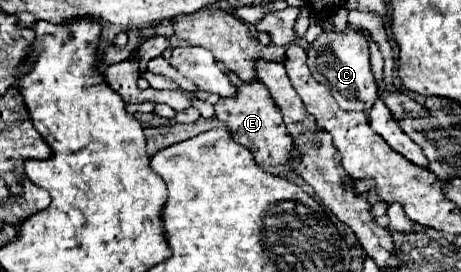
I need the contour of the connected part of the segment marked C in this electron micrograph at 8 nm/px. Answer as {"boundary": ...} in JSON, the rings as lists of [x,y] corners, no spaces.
{"boundary":[[[344,28],[342,32],[336,30],[324,30],[308,48],[308,68],[316,82],[324,84],[338,106],[342,110],[368,110],[374,104],[374,98],[378,96],[378,88],[374,84],[372,72],[370,72],[370,58],[368,58],[368,40],[364,36],[364,30],[356,28]]]}

